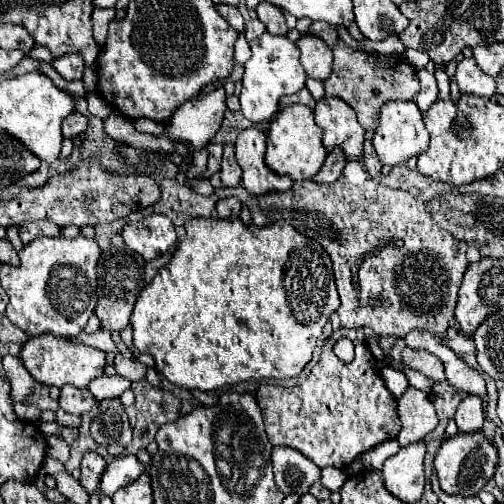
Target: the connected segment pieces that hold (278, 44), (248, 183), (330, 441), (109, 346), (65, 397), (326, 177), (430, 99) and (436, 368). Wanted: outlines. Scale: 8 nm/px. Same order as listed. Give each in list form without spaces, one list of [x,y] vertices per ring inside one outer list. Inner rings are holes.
[[[264,32],[258,40],[250,42],[252,58],[244,64],[240,106],[242,114],[252,122],[270,122],[278,110],[278,100],[284,94],[294,94],[304,88],[306,72],[300,64],[300,50],[286,36],[272,36]]]
[[[246,128],[236,138],[236,160],[242,168],[242,186],[258,196],[268,190],[284,192],[292,186],[290,176],[280,176],[264,162],[266,132],[258,128]]]
[[[340,328],[332,332],[322,346],[318,364],[304,382],[292,388],[260,386],[256,392],[256,402],[264,414],[270,444],[296,448],[318,468],[346,468],[354,458],[382,444],[384,440],[394,438],[400,430],[398,412],[394,420],[394,396],[384,386],[378,360],[370,354],[366,344],[364,328]],[[336,338],[352,340],[356,348],[354,362],[342,364],[336,358],[332,352]]]
[[[100,330],[96,334],[86,334],[86,332],[80,332],[78,338],[72,338],[76,342],[82,342],[82,344],[88,344],[88,346],[94,346],[98,350],[104,350],[104,352],[116,352],[114,348],[114,342],[110,340],[110,332],[108,330]]]
[[[70,384],[60,388],[60,408],[70,414],[86,414],[94,406],[94,396],[88,388],[74,388]]]
[[[334,148],[334,150],[330,150],[324,166],[320,168],[320,172],[318,172],[312,180],[316,180],[316,182],[326,182],[326,184],[336,182],[338,176],[342,174],[342,168],[344,168],[344,166],[346,166],[346,156],[344,156],[344,152],[342,152],[340,148]]]
[[[426,68],[418,70],[418,76],[420,76],[420,94],[416,98],[416,104],[422,112],[426,112],[438,98],[438,84],[436,84],[434,74],[428,72]]]
[[[406,348],[402,352],[402,358],[404,358],[404,364],[422,372],[424,376],[432,378],[434,382],[444,382],[446,376],[444,376],[444,366],[440,362],[440,358],[436,358],[434,354],[430,352],[424,352],[424,350],[412,350],[412,348]]]

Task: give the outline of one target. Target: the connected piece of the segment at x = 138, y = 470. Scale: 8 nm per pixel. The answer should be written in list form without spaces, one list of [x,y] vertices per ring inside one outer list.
[[[122,456],[110,462],[102,474],[100,490],[112,496],[118,488],[124,488],[126,484],[132,484],[140,474],[146,472],[146,466],[136,456]]]

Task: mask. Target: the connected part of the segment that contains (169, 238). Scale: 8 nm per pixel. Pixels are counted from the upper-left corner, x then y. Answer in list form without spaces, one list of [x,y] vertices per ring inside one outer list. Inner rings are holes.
[[[152,214],[126,224],[122,228],[122,238],[130,250],[138,252],[146,260],[166,254],[178,240],[174,224],[162,214]]]

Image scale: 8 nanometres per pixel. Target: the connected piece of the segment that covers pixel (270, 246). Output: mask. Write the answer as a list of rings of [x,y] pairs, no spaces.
[[[192,218],[186,228],[186,238],[178,244],[176,252],[172,254],[170,262],[158,270],[154,280],[142,290],[138,296],[134,310],[132,310],[132,328],[134,328],[134,346],[142,354],[150,354],[156,360],[158,372],[162,372],[172,384],[188,388],[188,390],[202,390],[202,392],[212,392],[228,384],[238,384],[246,382],[252,378],[294,378],[302,372],[302,368],[310,362],[314,346],[318,336],[322,334],[324,324],[328,322],[330,314],[338,310],[340,300],[332,276],[332,262],[326,250],[312,238],[306,238],[298,234],[290,224],[286,222],[276,222],[270,226],[246,226],[240,218]]]

